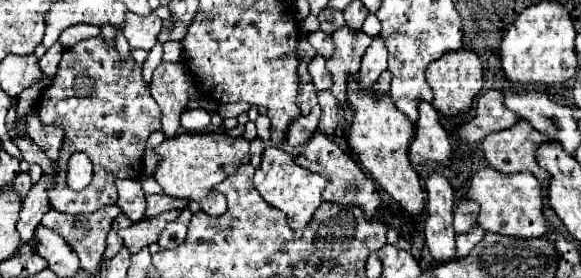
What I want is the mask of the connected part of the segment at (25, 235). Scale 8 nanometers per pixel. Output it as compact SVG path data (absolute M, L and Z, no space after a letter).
M43 173L39 183L35 183L31 187L29 195L23 199L23 209L19 213L19 223L17 223L17 231L19 231L23 243L33 239L33 231L39 227L43 215L51 209L47 191L53 187L55 187L55 177Z

